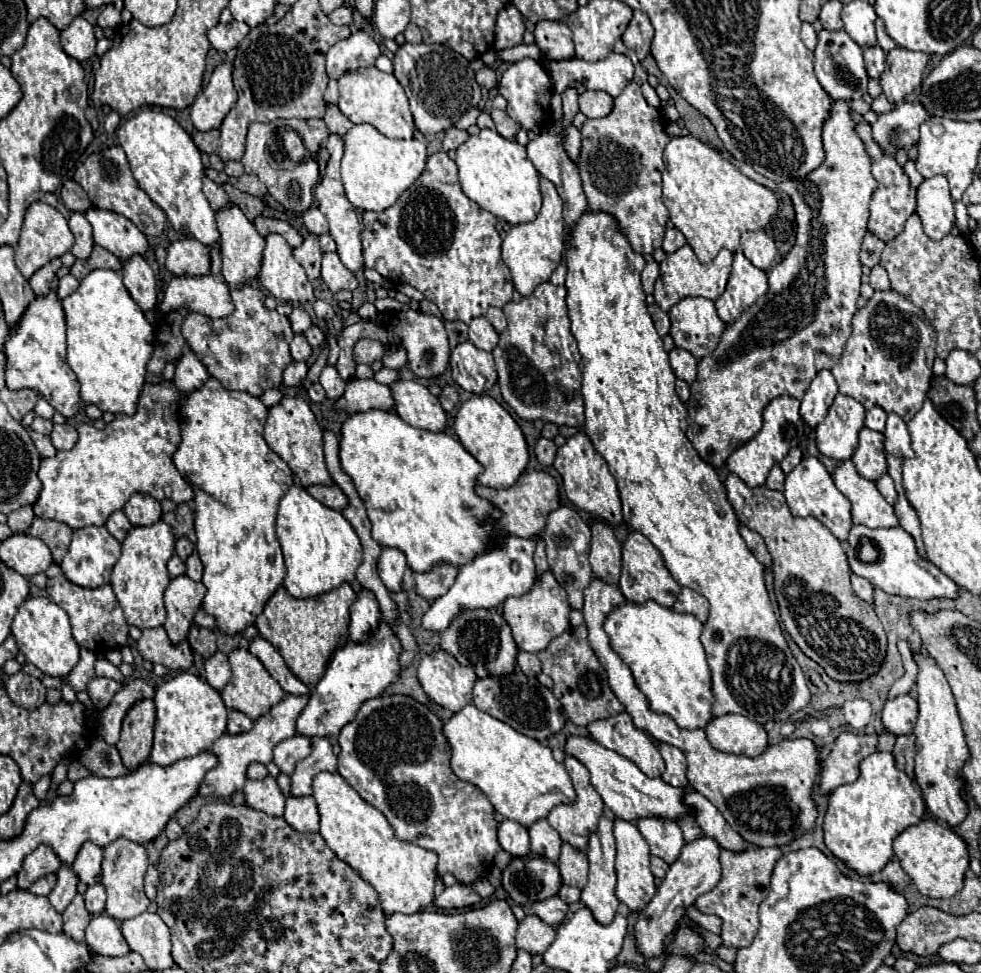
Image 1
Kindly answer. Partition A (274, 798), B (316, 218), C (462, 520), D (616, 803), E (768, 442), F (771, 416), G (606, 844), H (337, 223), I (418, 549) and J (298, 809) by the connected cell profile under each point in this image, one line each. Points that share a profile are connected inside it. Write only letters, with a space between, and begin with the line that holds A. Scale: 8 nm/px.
A
B
C I
D
E F
G
H
J

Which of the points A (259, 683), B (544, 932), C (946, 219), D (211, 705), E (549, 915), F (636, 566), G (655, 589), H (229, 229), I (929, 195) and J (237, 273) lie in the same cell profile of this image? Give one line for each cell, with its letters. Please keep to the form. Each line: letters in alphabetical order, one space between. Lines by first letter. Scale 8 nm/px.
A
B
C I
D
E
F G
H J

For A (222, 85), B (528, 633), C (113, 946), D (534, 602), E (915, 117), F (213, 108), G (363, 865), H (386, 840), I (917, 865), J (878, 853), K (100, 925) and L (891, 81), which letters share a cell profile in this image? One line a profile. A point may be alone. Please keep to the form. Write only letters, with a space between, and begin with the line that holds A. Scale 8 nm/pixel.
A F
B D
C K
E
G H
I
J
L

